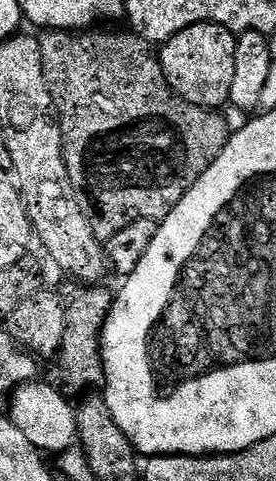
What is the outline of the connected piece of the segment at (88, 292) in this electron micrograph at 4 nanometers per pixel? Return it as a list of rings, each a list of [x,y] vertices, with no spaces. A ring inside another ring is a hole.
[[[77,284],[74,287],[73,295],[68,295],[65,303],[65,327],[59,355],[59,389],[70,400],[76,399],[86,388],[97,388],[104,383],[105,361],[101,355],[101,334],[105,331],[105,321],[109,319],[114,299],[114,295],[108,294],[104,290],[106,287],[101,284]]]

